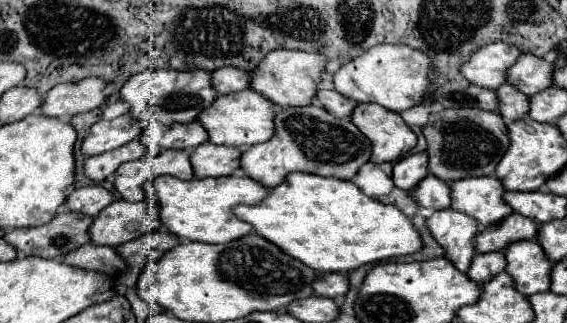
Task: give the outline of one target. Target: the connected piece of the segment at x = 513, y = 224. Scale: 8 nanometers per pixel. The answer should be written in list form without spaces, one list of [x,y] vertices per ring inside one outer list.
[[[511,213],[505,221],[483,229],[477,235],[477,253],[491,253],[491,251],[505,251],[507,245],[521,239],[535,239],[539,225],[529,219],[521,217],[519,213]]]

